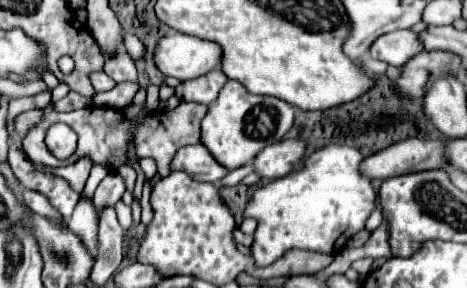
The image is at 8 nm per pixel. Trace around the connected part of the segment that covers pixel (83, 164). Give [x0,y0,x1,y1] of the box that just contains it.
[35,159,93,193]

